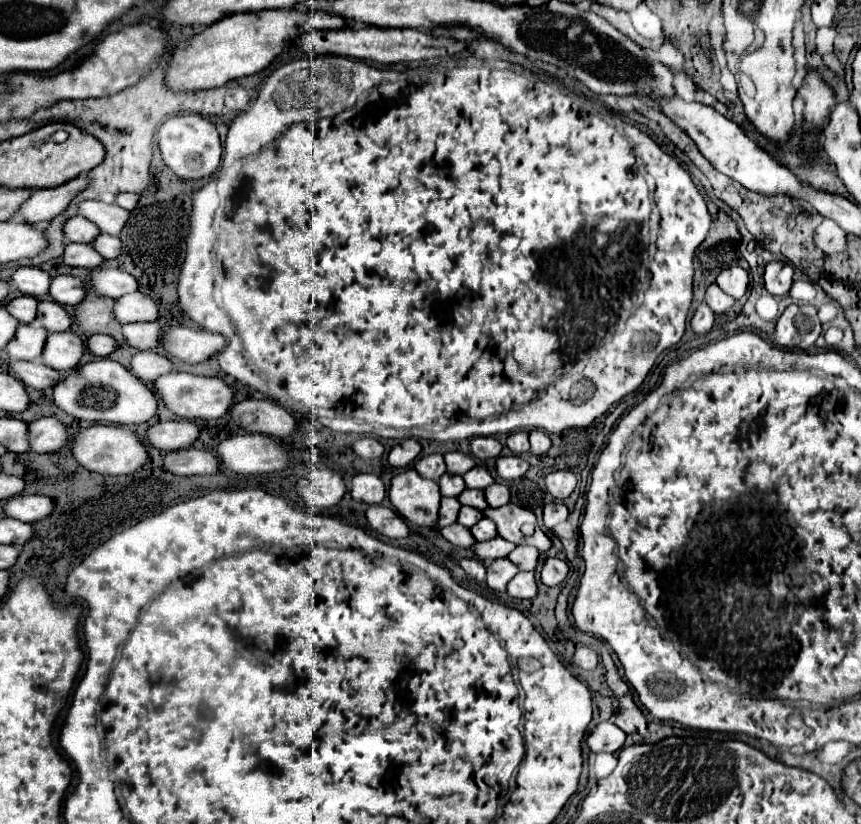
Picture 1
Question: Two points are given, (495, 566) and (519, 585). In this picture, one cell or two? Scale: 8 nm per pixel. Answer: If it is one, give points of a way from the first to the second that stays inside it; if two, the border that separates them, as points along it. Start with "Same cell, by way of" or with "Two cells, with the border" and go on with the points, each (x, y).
Two cells, with the border (506, 595), (508, 582), (510, 582), (510, 580), (512, 580), (512, 578), (514, 578), (514, 576), (516, 576), (516, 574), (518, 574), (519, 571)

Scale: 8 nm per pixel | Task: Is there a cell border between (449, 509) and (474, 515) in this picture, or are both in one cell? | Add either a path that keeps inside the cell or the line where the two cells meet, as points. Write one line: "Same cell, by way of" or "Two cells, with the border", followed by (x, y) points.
Two cells, with the border (457, 523), (460, 508), (463, 505)

